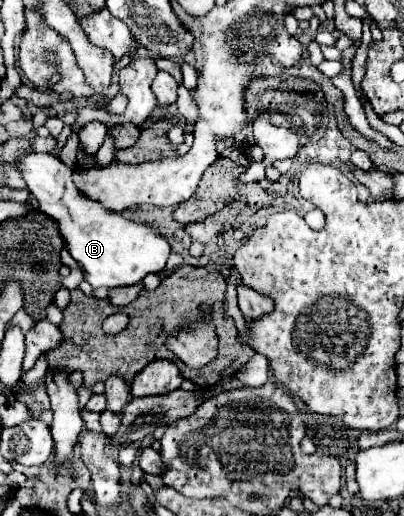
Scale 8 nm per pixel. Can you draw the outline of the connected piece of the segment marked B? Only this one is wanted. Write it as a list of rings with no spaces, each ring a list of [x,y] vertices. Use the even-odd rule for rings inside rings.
[[[18,153],[16,169],[26,181],[30,193],[38,199],[40,211],[54,217],[68,245],[70,255],[80,265],[84,279],[94,287],[124,287],[142,281],[148,273],[160,273],[168,261],[168,241],[142,223],[134,223],[120,213],[112,213],[92,199],[80,195],[72,183],[72,169],[50,153]]]

